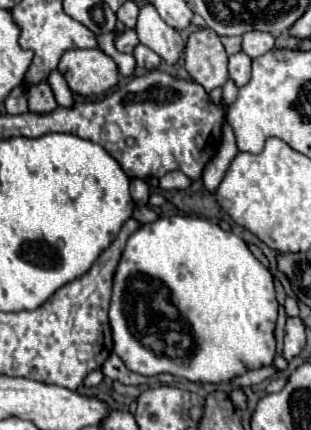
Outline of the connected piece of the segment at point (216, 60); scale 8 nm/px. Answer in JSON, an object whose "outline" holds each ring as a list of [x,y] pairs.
{"outline":[[[198,29],[190,33],[184,47],[186,71],[208,93],[228,81],[228,55],[214,29]]]}

